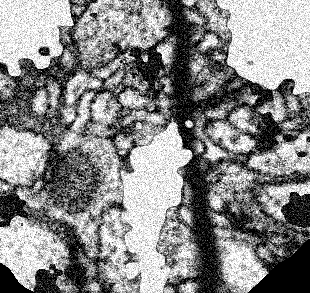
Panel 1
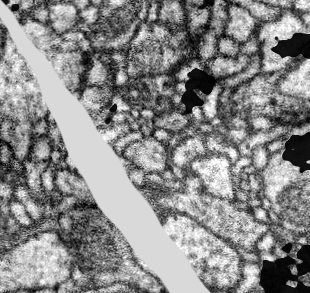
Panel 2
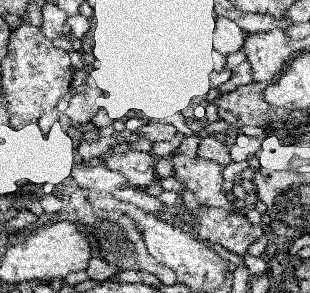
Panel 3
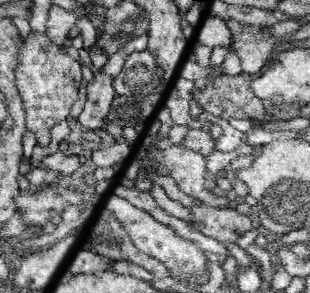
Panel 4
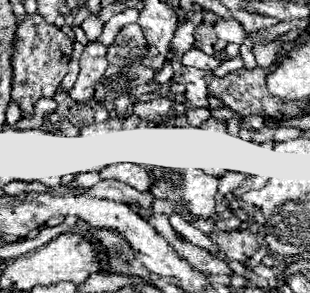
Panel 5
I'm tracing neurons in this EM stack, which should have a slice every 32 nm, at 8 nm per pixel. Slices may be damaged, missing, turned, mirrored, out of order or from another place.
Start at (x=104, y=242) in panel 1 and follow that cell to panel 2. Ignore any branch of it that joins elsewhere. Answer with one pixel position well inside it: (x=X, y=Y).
(x=211, y=258)

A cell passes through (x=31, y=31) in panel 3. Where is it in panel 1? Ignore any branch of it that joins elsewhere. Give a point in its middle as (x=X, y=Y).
(x=138, y=14)

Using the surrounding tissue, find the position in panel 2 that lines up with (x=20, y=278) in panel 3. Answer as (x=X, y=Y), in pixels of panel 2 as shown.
(x=7, y=288)

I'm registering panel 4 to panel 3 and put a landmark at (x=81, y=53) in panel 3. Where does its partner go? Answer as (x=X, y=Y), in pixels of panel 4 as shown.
(x=90, y=58)

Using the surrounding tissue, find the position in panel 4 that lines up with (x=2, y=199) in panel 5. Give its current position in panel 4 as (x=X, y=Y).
(x=22, y=187)

